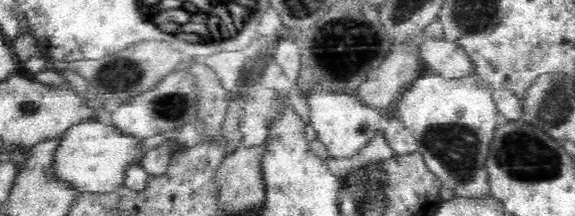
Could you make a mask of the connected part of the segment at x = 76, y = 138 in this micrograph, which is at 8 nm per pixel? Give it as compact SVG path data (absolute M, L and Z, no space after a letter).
M90 120L70 126L62 134L62 142L60 142L60 146L58 146L56 154L54 154L54 166L52 167L54 167L54 175L60 181L70 183L72 187L76 188L76 191L80 193L102 193L114 192L114 190L125 186L126 172L132 166L141 166L142 160L144 160L144 152L140 147L139 138L122 133L122 131L118 130L118 127L108 121Z

